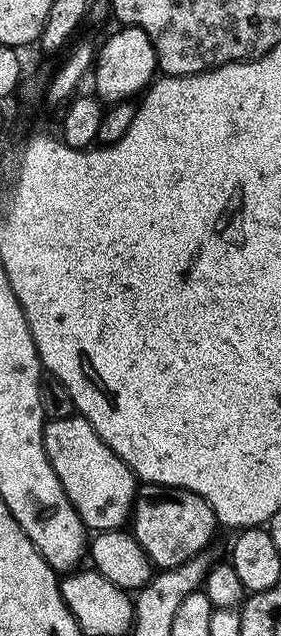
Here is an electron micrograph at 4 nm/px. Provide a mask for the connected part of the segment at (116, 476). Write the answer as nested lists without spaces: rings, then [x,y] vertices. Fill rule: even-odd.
[[[77,413],[52,419],[43,426],[42,436],[64,493],[68,493],[68,501],[87,528],[94,533],[125,528],[140,495],[140,480],[134,470],[102,440],[100,433],[92,429],[90,420]]]

